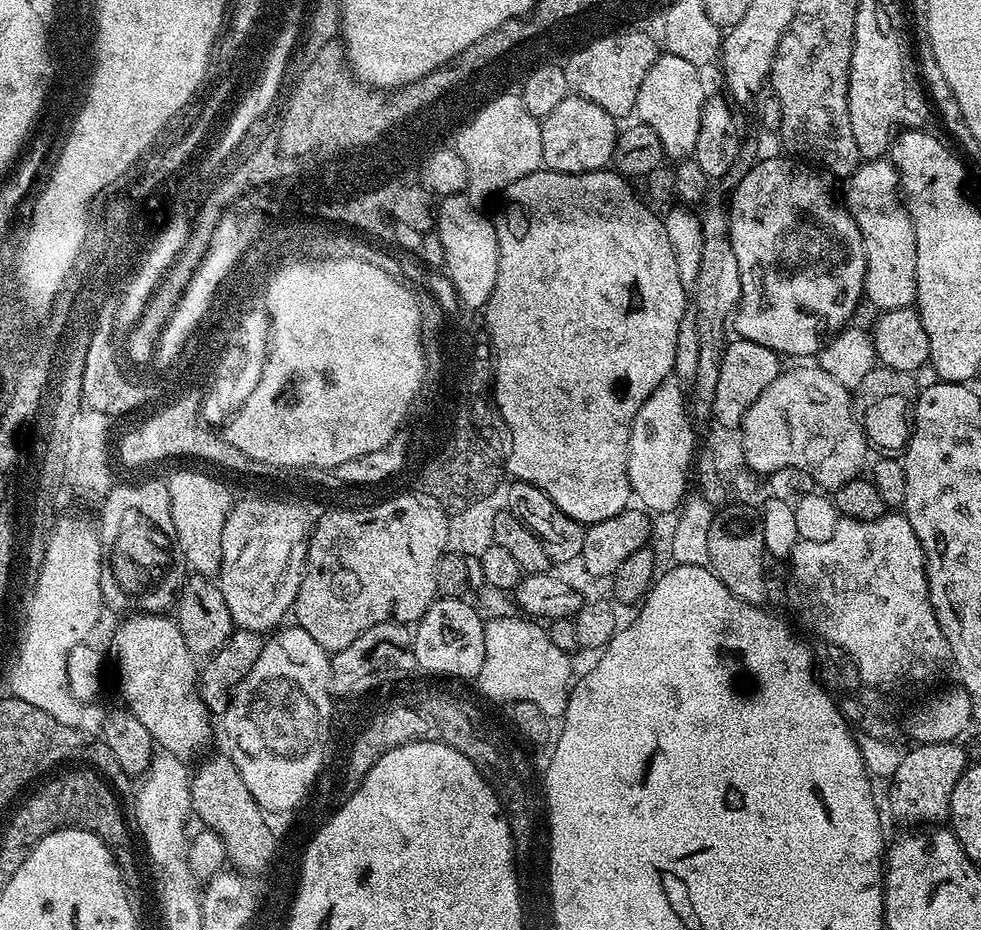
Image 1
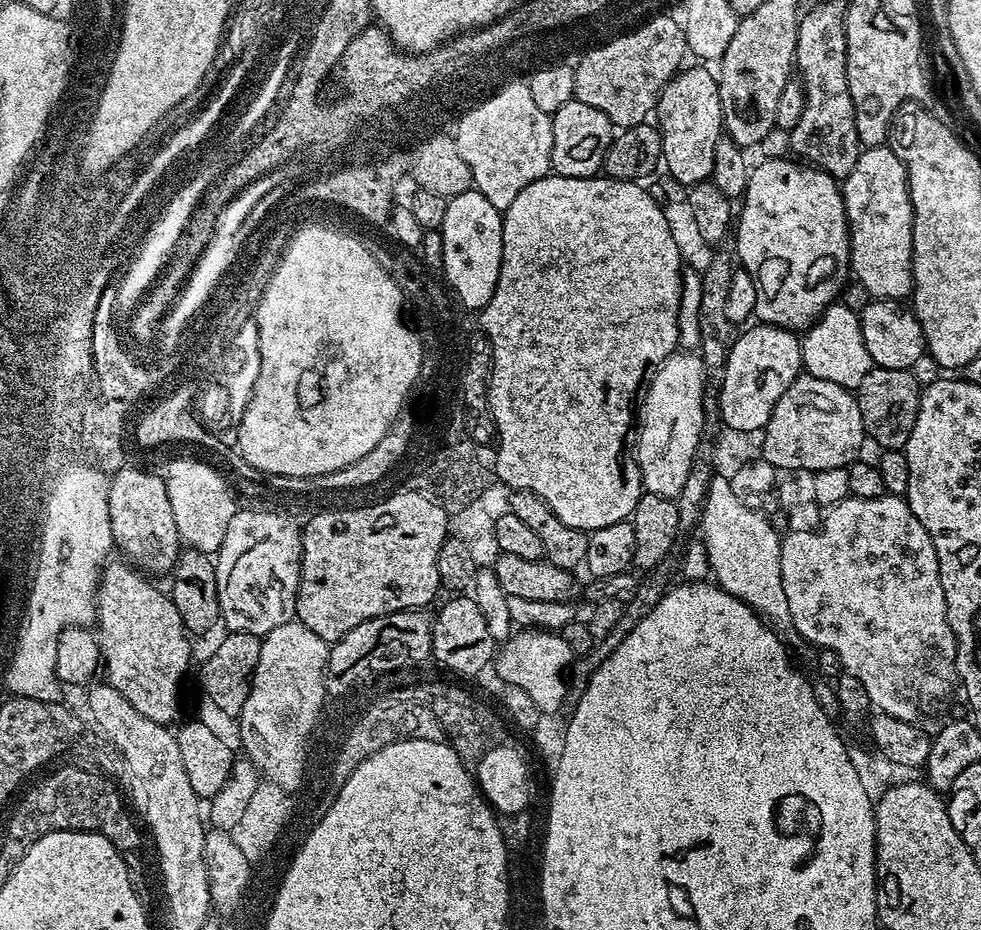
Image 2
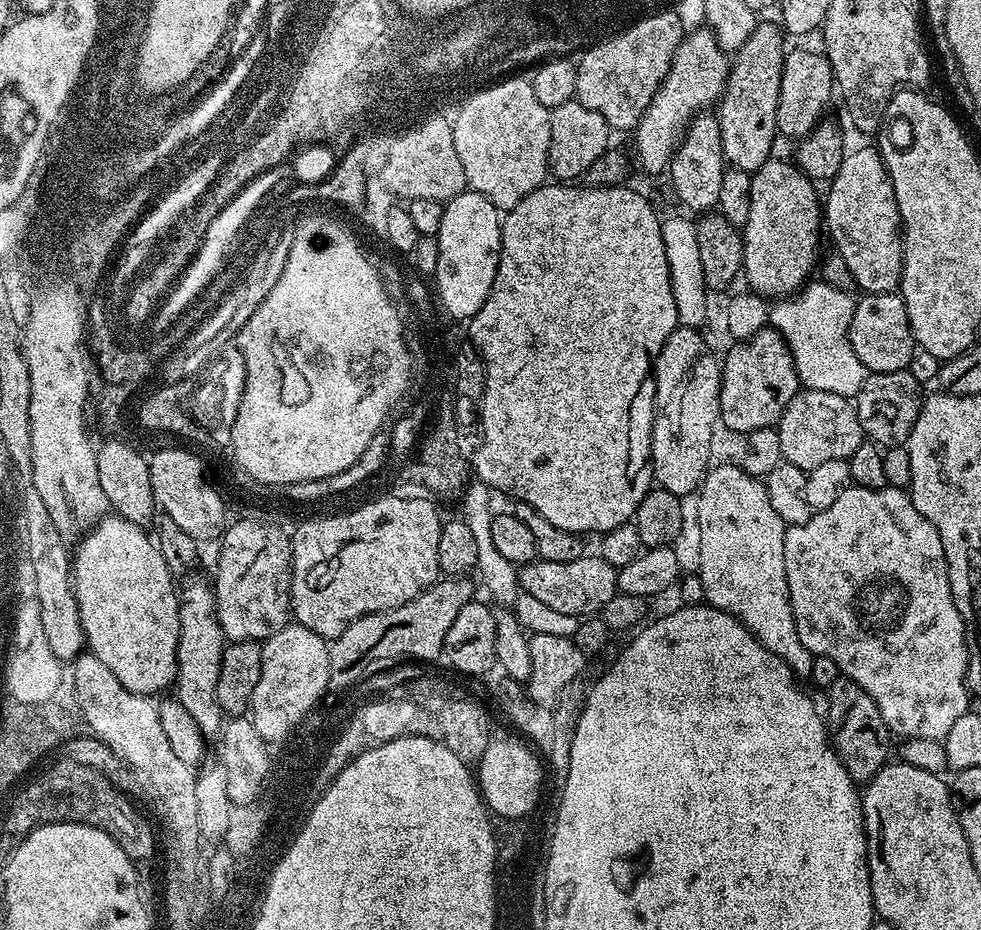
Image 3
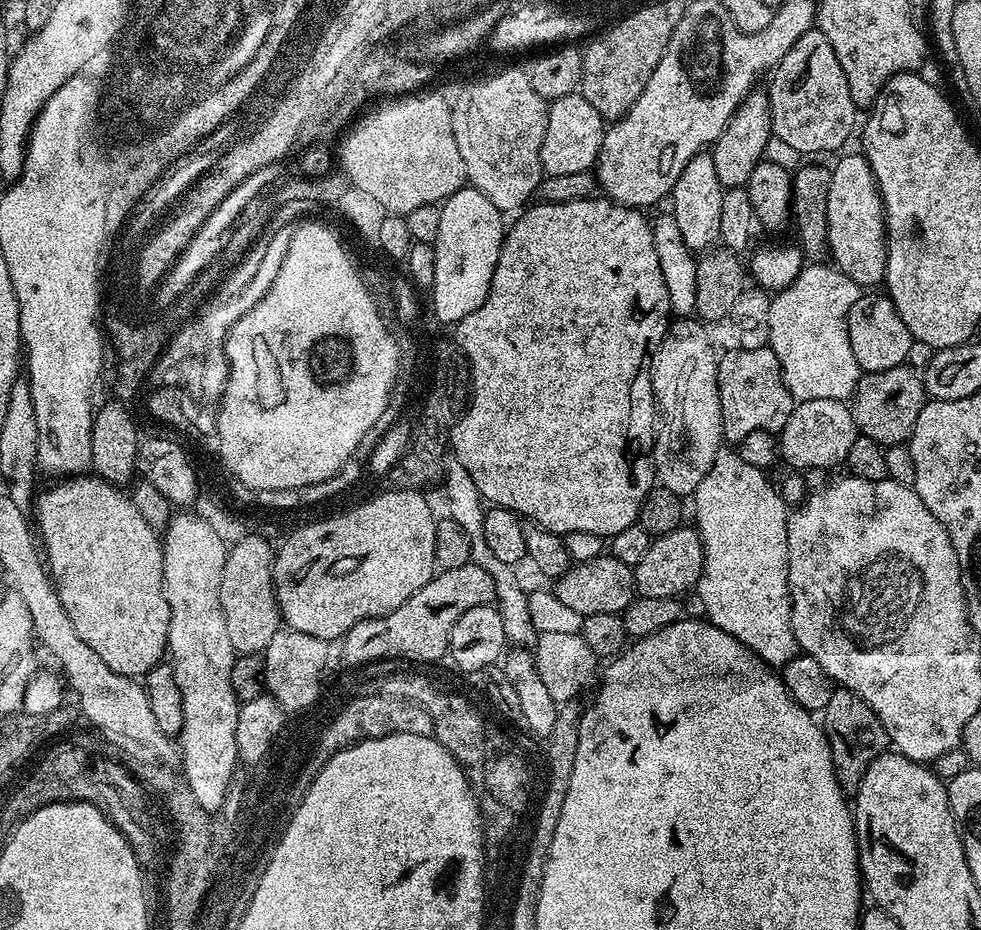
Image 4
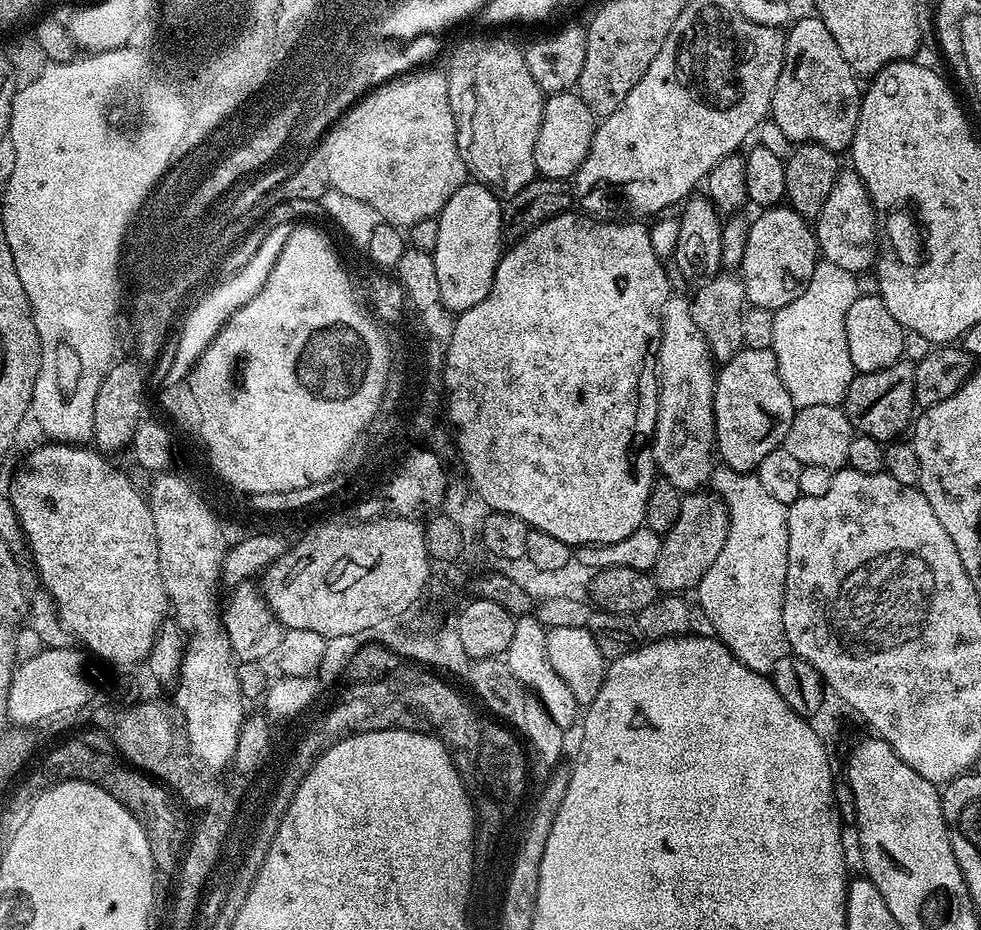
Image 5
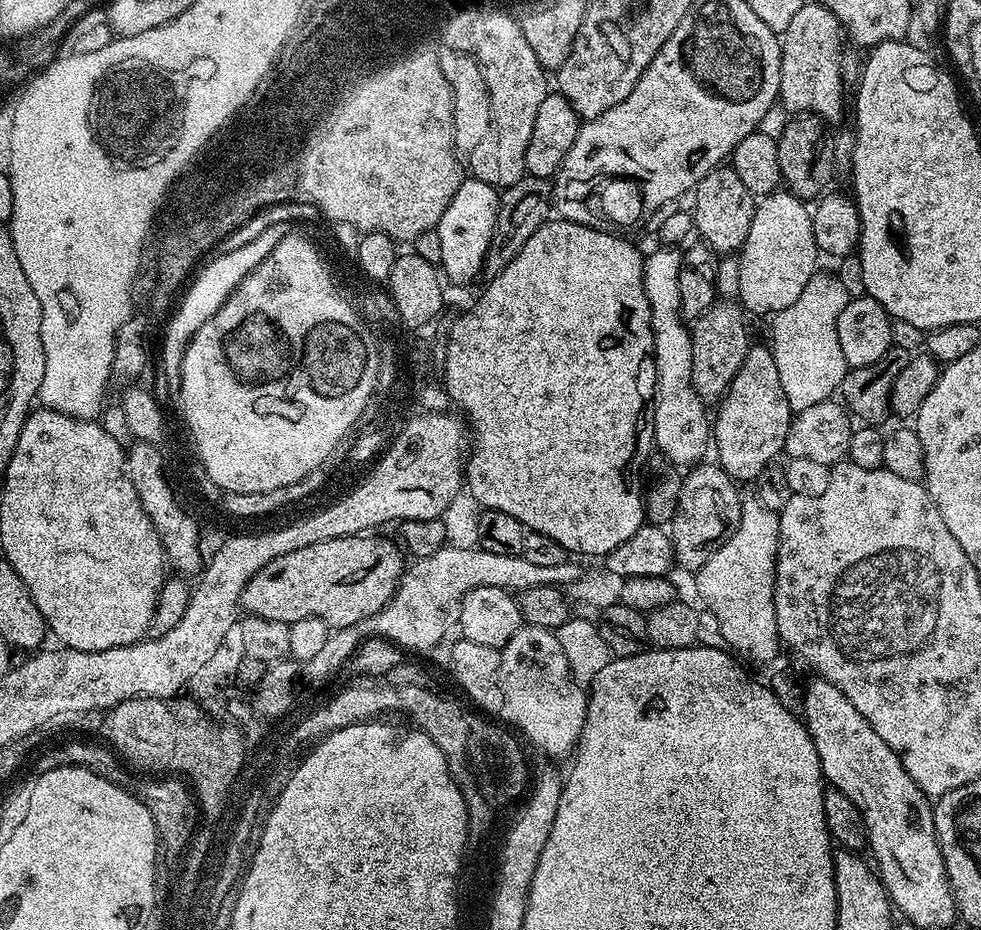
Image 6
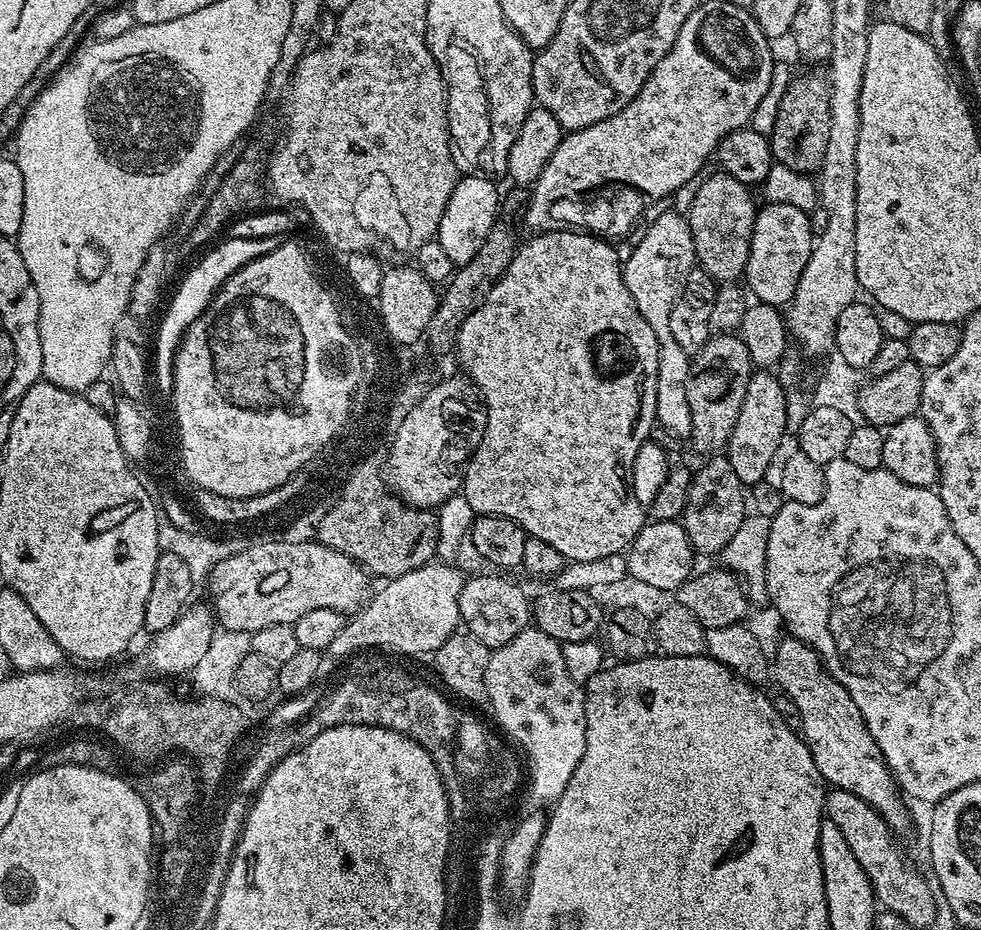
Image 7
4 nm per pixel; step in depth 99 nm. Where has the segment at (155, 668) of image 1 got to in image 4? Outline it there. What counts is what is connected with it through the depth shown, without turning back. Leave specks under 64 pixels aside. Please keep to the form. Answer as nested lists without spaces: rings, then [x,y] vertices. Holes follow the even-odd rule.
[[[95,474],[70,476],[53,484],[56,484],[53,488],[46,489],[44,493],[41,491],[39,495],[35,497],[34,513],[36,512],[36,520],[34,516],[34,528],[38,533],[38,540],[42,545],[43,555],[46,557],[46,571],[52,578],[52,585],[56,587],[60,604],[66,610],[70,622],[74,622],[74,630],[78,630],[78,638],[82,638],[82,642],[86,642],[86,646],[90,646],[90,650],[94,650],[94,654],[98,654],[98,658],[102,658],[102,662],[104,662],[106,666],[110,666],[110,670],[114,670],[123,676],[143,678],[147,676],[152,668],[155,668],[157,664],[165,659],[168,646],[170,606],[167,604],[166,594],[164,593],[163,546],[161,537],[158,535],[158,532],[151,529],[150,526],[146,524],[145,519],[138,514],[131,495],[124,493],[123,496],[123,494],[120,493],[123,491],[121,491],[117,485],[107,484],[105,480],[100,479],[100,477]]]

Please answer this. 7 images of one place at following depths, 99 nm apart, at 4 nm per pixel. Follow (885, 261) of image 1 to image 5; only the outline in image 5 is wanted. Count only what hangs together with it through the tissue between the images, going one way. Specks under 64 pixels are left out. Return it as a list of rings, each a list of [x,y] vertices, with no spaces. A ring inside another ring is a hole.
[[[844,174],[837,179],[836,185],[830,190],[830,198],[826,198],[819,216],[814,221],[814,231],[819,255],[834,266],[842,266],[842,270],[853,274],[861,274],[860,272],[866,271],[867,268],[869,271],[873,267],[878,233],[872,210],[872,199],[868,197],[868,188],[860,176]]]

